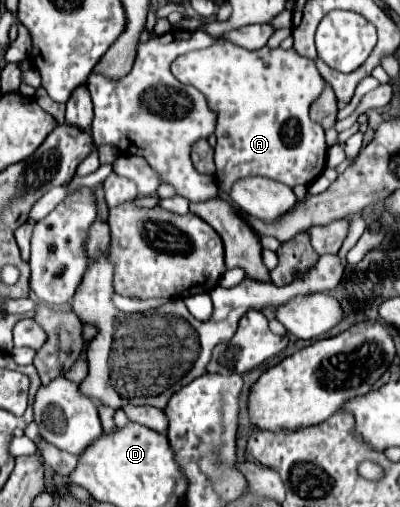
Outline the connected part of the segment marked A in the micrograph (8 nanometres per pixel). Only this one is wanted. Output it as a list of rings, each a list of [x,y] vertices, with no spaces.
[[[217,41],[213,47],[203,51],[191,51],[177,57],[171,65],[171,73],[185,85],[197,87],[205,97],[209,107],[217,113],[217,145],[215,145],[215,175],[221,175],[217,181],[221,191],[229,191],[235,181],[245,177],[267,177],[281,181],[289,187],[311,185],[325,169],[325,133],[323,127],[309,119],[309,105],[323,91],[323,77],[319,75],[315,61],[285,51],[281,47],[259,51],[245,51],[225,41]]]

